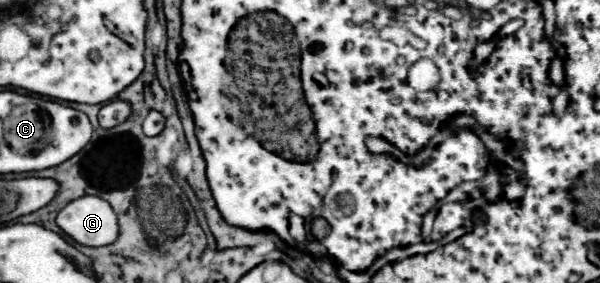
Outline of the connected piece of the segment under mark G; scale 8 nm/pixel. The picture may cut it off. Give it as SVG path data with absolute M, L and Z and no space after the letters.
M96 195L70 201L58 213L56 223L66 235L88 247L110 245L120 235L118 215L108 201Z

